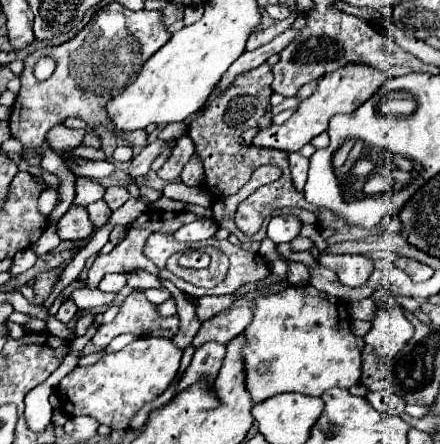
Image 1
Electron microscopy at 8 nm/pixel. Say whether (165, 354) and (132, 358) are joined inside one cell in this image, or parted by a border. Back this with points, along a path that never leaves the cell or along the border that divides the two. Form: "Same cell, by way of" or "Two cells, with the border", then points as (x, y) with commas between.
Same cell, by way of (150, 368)

